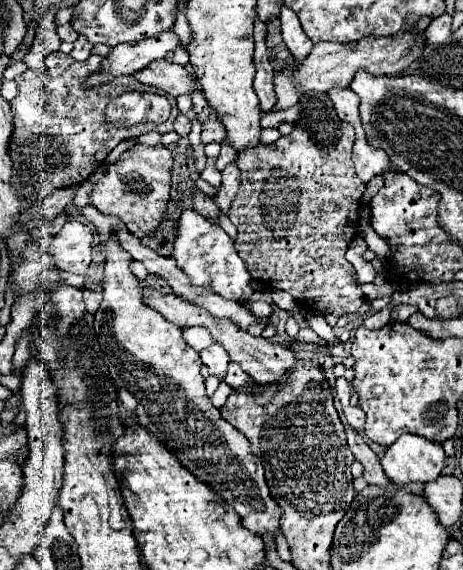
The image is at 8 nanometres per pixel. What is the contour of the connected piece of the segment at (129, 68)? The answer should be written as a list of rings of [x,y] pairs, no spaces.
[[[166,30],[142,42],[128,42],[116,46],[108,54],[108,58],[102,60],[102,68],[90,76],[90,86],[100,86],[114,76],[136,74],[138,70],[146,68],[150,62],[162,60],[176,46],[180,46],[180,38],[172,30]]]

